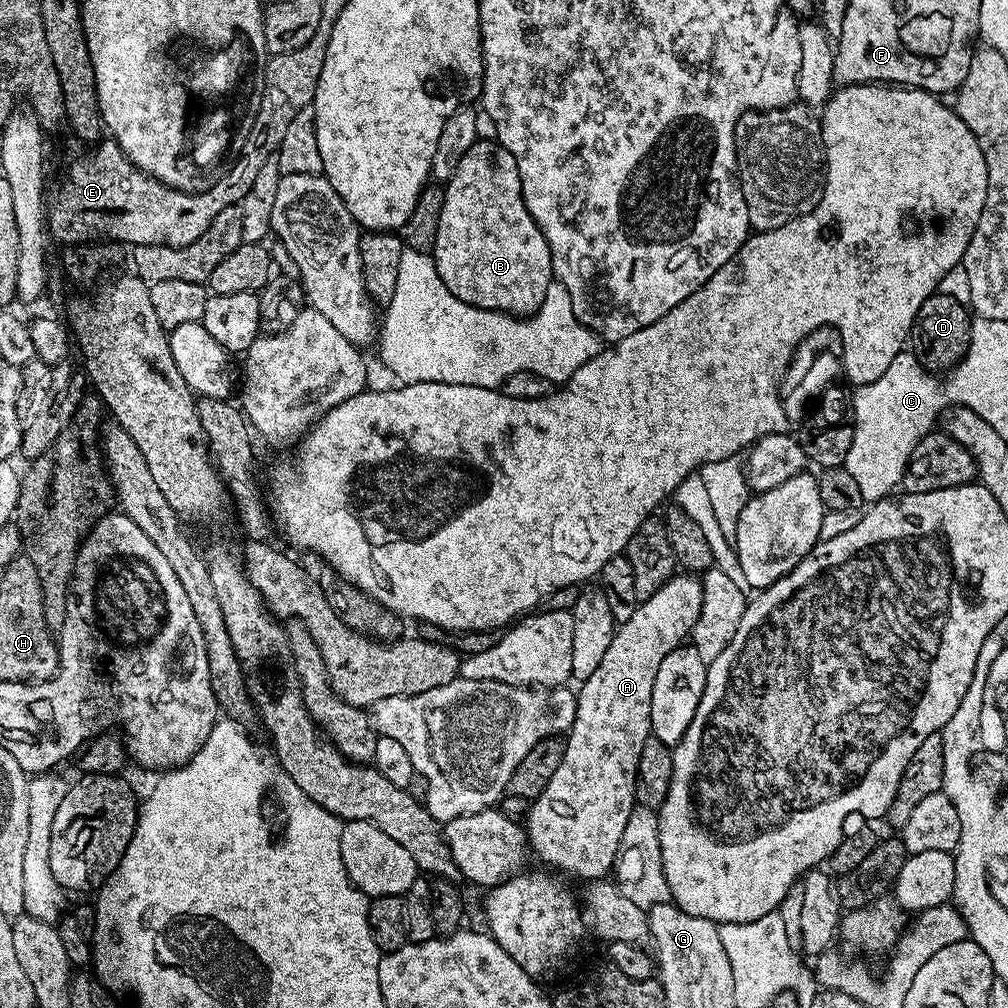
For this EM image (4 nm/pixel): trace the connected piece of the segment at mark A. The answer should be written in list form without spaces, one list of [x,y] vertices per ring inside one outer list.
[[[676,574],[648,600],[637,603],[634,614],[617,627],[609,650],[590,678],[579,685],[576,697],[576,717],[572,731],[567,733],[564,757],[554,770],[546,790],[531,801],[527,819],[526,835],[531,851],[544,864],[553,864],[564,872],[576,872],[583,882],[600,882],[613,871],[616,856],[620,853],[622,830],[630,818],[630,810],[636,804],[636,771],[642,746],[650,739],[652,723],[650,706],[654,678],[658,678],[658,666],[670,650],[681,647],[689,639],[692,627],[700,613],[703,583],[692,574]]]

